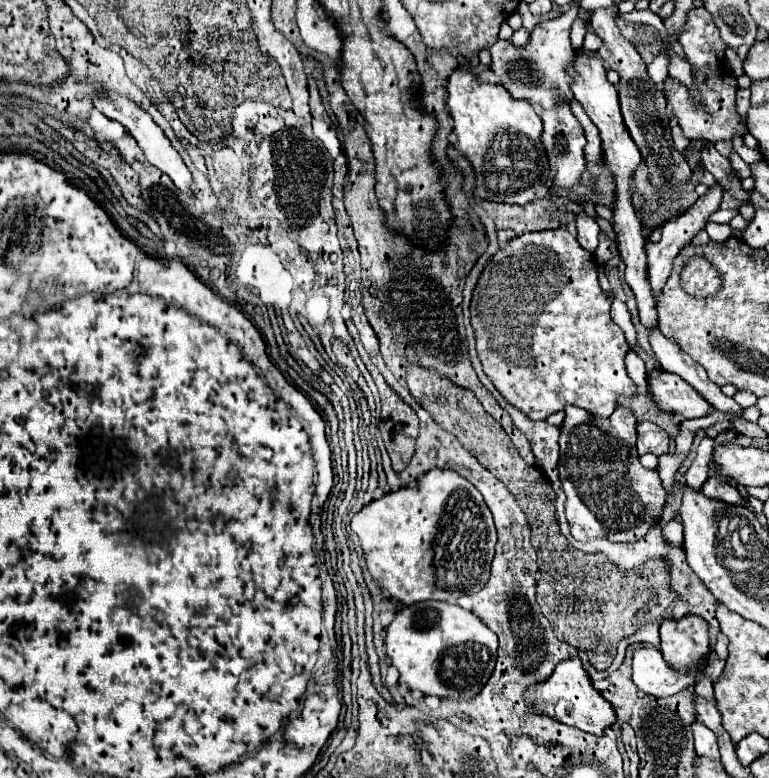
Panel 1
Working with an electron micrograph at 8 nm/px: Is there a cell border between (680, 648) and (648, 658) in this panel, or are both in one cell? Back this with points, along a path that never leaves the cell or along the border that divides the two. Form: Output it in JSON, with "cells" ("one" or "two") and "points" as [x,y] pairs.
{"cells":"two","points":[[658,647],[661,649],[664,659],[673,668],[679,670],[693,667],[699,660],[705,658],[709,652],[712,652]]}

